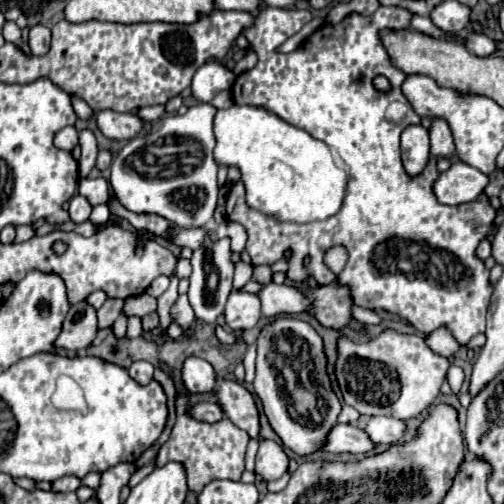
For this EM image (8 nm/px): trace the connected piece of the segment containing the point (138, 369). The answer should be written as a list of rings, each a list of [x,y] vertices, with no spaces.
[[[140,360],[140,362],[134,362],[134,364],[128,368],[128,374],[130,374],[138,384],[146,386],[148,382],[154,380],[154,366],[152,366],[150,362]]]

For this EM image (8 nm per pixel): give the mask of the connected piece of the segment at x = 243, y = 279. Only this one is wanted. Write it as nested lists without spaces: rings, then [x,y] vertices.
[[[239,261],[235,265],[235,272],[233,278],[233,290],[238,291],[243,288],[246,282],[251,280],[253,266],[243,261]]]

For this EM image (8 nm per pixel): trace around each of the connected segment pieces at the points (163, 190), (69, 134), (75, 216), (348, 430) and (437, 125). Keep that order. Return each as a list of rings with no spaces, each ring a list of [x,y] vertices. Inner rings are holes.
[[[196,104],[196,110],[188,110],[186,114],[166,116],[150,126],[146,136],[136,136],[118,152],[116,160],[112,162],[112,176],[110,184],[122,206],[132,212],[154,212],[162,218],[170,220],[176,226],[192,228],[192,226],[206,226],[212,222],[216,198],[218,198],[218,184],[216,184],[216,162],[212,156],[214,150],[214,134],[212,134],[212,120],[216,108],[212,104]]]
[[[66,126],[64,130],[56,132],[56,138],[54,138],[54,146],[56,148],[72,150],[76,144],[78,144],[78,132],[76,132],[74,126]]]
[[[74,196],[70,200],[70,206],[68,206],[68,214],[70,214],[70,222],[74,224],[82,224],[90,218],[90,212],[92,212],[92,206],[88,204],[88,200],[84,196]]]
[[[336,424],[328,432],[328,442],[324,444],[326,452],[350,452],[350,454],[366,454],[374,448],[368,434],[362,428],[354,428],[350,424]]]
[[[434,118],[432,128],[430,128],[430,154],[452,160],[454,152],[456,152],[454,150],[454,138],[452,138],[448,124],[440,118]]]

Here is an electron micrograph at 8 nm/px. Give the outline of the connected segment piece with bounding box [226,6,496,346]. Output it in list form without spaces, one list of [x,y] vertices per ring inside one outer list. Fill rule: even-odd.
[[[380,6],[372,16],[362,16],[352,12],[340,24],[320,26],[304,42],[302,48],[290,54],[280,54],[276,48],[298,32],[298,20],[306,20],[306,10],[260,8],[260,12],[254,16],[254,24],[242,30],[242,36],[246,36],[246,40],[258,54],[258,64],[252,70],[238,76],[238,80],[232,86],[232,96],[236,104],[262,106],[278,114],[288,124],[306,130],[310,136],[318,140],[324,140],[330,148],[338,152],[338,156],[350,168],[350,182],[342,210],[324,222],[310,222],[310,224],[276,222],[274,218],[248,208],[244,200],[244,186],[242,182],[238,182],[230,188],[228,194],[226,202],[228,220],[238,222],[246,228],[248,232],[246,252],[250,254],[252,264],[274,264],[284,256],[286,250],[290,250],[292,254],[288,256],[288,278],[294,284],[304,284],[308,276],[312,276],[322,286],[330,284],[332,280],[338,280],[342,286],[350,288],[356,306],[370,310],[386,310],[398,316],[400,320],[410,322],[422,334],[430,334],[436,328],[446,326],[456,338],[456,342],[460,346],[466,346],[472,336],[486,330],[486,308],[492,296],[492,284],[488,282],[488,270],[484,268],[484,262],[476,258],[474,250],[478,242],[486,238],[496,210],[488,204],[488,198],[484,194],[472,204],[460,204],[460,206],[440,204],[432,192],[432,184],[438,178],[434,160],[430,160],[424,172],[418,174],[416,178],[410,178],[404,172],[400,158],[400,134],[406,126],[420,124],[420,116],[412,110],[412,106],[400,92],[406,74],[390,62],[388,52],[380,40],[380,30],[386,28],[410,30],[412,12],[396,6],[388,8]],[[378,74],[390,80],[392,90],[388,94],[380,94],[372,86],[372,78]],[[392,102],[400,102],[406,106],[404,116],[396,122],[386,118],[386,110]],[[336,244],[346,246],[350,256],[344,272],[340,272],[338,276],[334,276],[324,264],[324,252]],[[304,256],[310,256],[310,264],[306,266],[306,270],[302,268]]]

